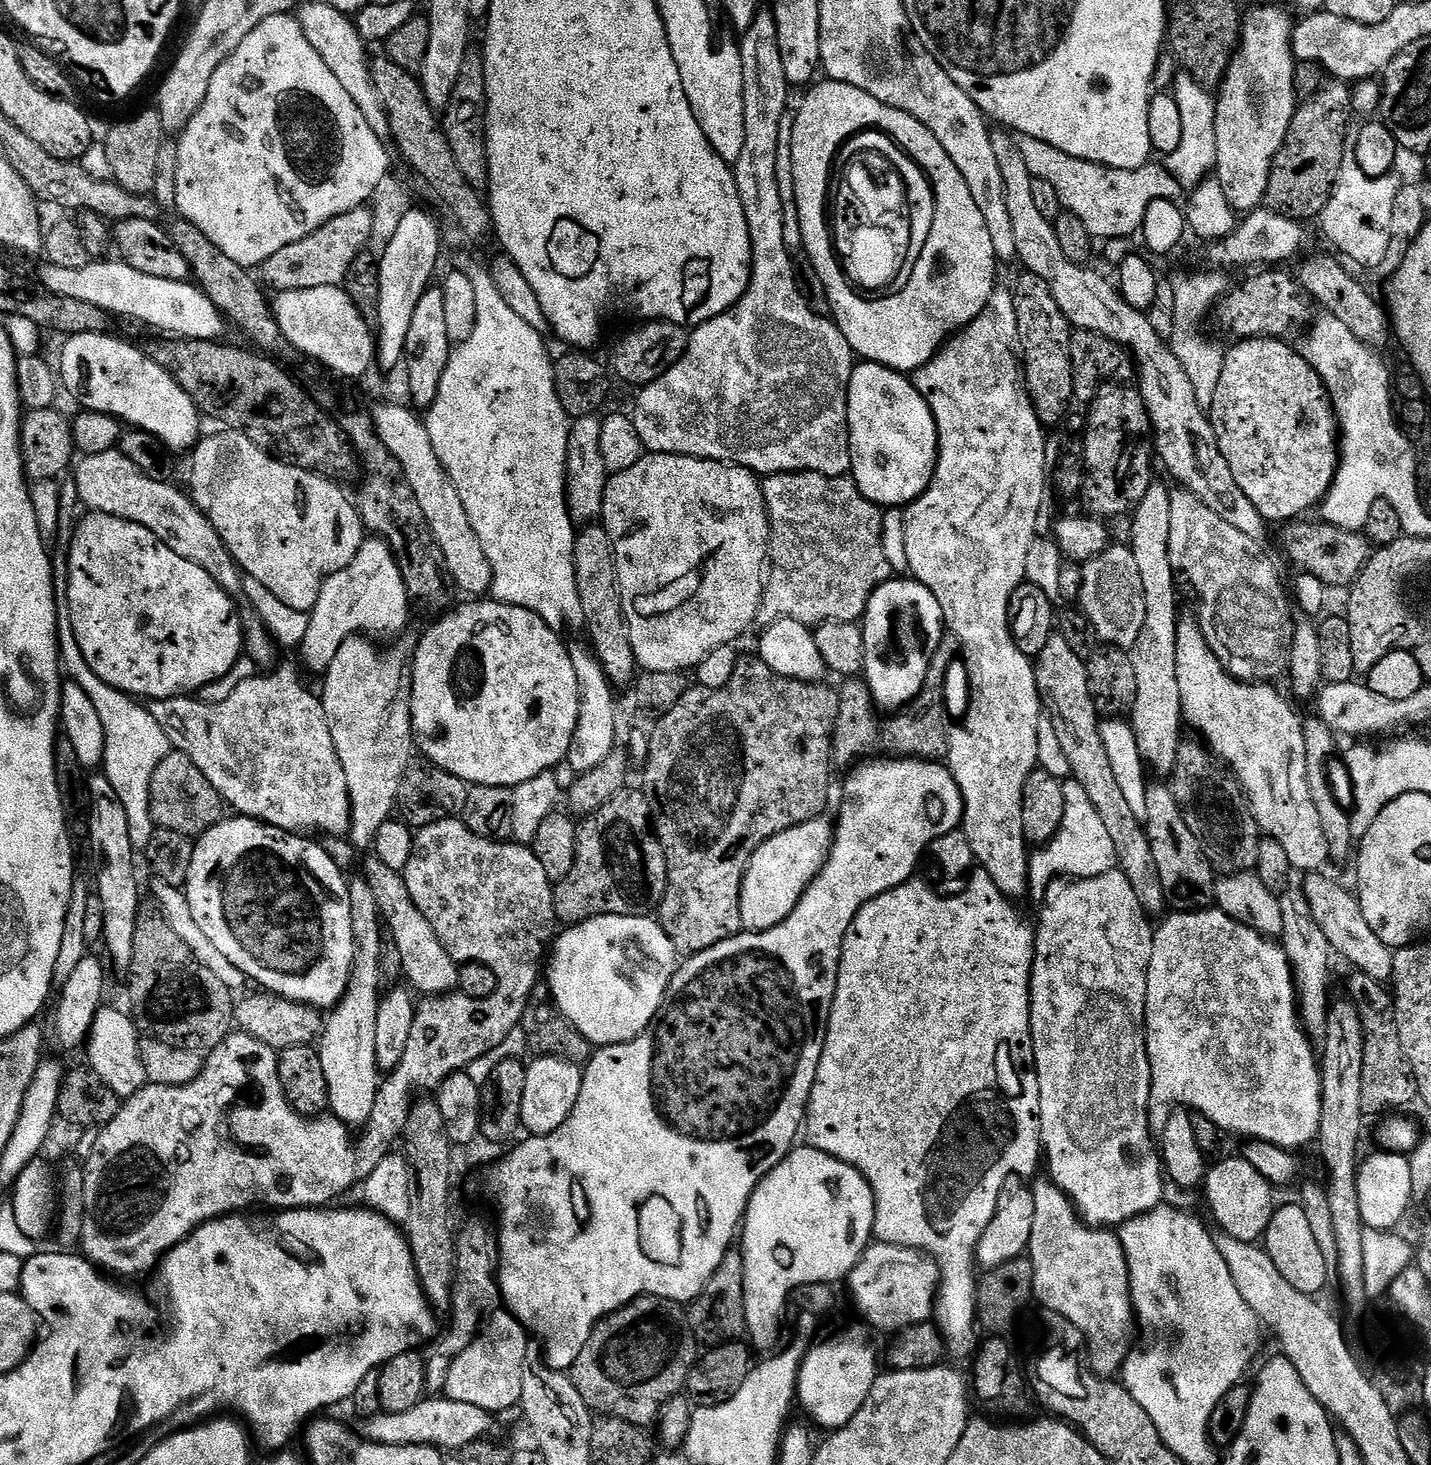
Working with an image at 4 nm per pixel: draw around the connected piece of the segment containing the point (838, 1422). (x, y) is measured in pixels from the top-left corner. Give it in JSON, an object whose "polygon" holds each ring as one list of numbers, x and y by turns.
{"polygon":[[856,1332,832,1336,813,1348,809,1347,804,1353,796,1379,799,1407,804,1407,809,1418,827,1430,846,1426,850,1418,862,1410,862,1402,866,1402,877,1375,876,1352,868,1345,866,1337]]}

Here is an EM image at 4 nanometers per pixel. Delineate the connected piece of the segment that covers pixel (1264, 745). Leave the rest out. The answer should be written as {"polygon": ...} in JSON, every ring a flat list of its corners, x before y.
{"polygon":[[1195,615,1181,619,1176,625,1176,669,1178,694,1182,702,1182,720,1196,732,1204,735,1203,743,1231,771,1244,787,1254,818,1260,823,1261,833,1278,841,1286,849,1293,869,1300,874,1316,874,1324,863,1329,863,1326,834,1318,819,1314,798,1310,798,1310,782,1306,774,1306,738,1301,717,1296,717,1288,700,1271,683,1244,684,1224,671,1218,658,1210,650,1206,638,1200,633]]}

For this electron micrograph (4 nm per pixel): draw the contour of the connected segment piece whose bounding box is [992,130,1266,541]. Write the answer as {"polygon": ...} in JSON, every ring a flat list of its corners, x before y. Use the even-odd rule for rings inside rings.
{"polygon":[[996,130,992,132,992,145,994,155,998,158,998,170,1002,170,1002,184,1006,194,1006,210,1010,210,1010,222,1014,225,1014,242,1016,243,1016,257,1022,265,1023,271,1038,274,1038,278,1046,281,1046,286,1050,286,1050,294,1054,294,1054,302,1062,309,1062,314,1066,314,1069,325,1073,329,1081,332,1097,332,1100,336,1110,338,1115,344,1120,344,1128,349,1133,361,1135,371,1138,373,1138,387,1142,394,1142,402,1146,402,1148,417,1152,423,1152,435,1154,437,1154,452,1162,463,1168,467,1168,472,1176,480,1181,480,1189,489,1191,495,1197,496,1200,501,1209,508,1222,522,1230,522,1234,530,1242,530,1250,538,1263,541,1264,527,1266,521,1262,514,1242,494,1242,486,1234,479,1234,474,1230,470,1230,462,1222,458,1222,450,1218,446,1218,438,1212,429,1212,421,1209,413,1198,404,1197,395,1194,394,1193,383,1186,375,1185,367,1179,362,1172,352,1169,341,1160,337,1160,332,1148,321,1148,312,1139,312,1130,302,1126,302,1120,295,1120,289,1115,283,1112,284,1100,272,1095,272,1092,266,1075,264,1066,258,1062,250,1061,243,1058,242,1058,234,1055,233,1055,223,1042,218,1041,213,1033,201,1033,187,1031,185,1032,175,1030,166,1026,166,1018,145,1014,142,1012,132,1008,130]]}

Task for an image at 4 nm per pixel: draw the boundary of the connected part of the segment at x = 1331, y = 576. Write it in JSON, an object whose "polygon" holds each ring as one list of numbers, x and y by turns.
{"polygon":[[1288,522,1280,532,1280,544,1288,555,1290,563,1300,572,1314,574,1329,589,1347,589,1355,584,1360,571,1368,564,1370,541,1360,532,1342,530,1333,524,1317,522,1317,524,1300,524,1304,522]]}

